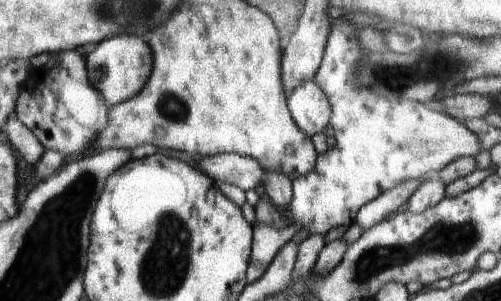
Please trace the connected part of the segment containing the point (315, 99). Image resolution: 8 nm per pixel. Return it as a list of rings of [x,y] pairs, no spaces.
[[[306,80],[287,99],[287,106],[294,123],[308,137],[326,129],[331,116],[331,107],[326,94],[314,80]]]

